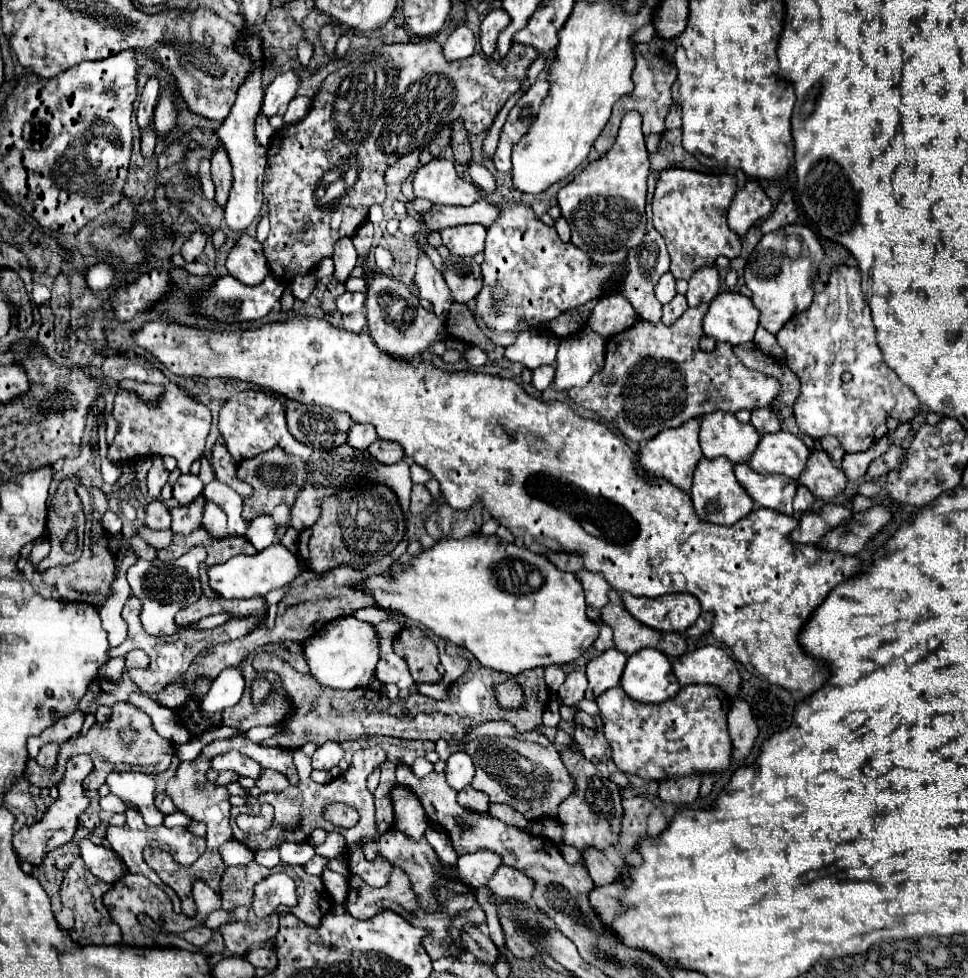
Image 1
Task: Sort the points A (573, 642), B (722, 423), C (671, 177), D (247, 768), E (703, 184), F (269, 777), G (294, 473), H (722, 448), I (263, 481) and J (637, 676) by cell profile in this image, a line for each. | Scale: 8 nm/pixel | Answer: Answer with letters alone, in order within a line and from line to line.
A
B H
C E
D
F
G I
J

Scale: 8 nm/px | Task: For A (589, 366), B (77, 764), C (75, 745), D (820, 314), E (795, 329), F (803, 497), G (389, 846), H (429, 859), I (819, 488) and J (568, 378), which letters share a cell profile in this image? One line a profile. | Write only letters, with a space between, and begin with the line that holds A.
A J
B
C
D E
F
G H
I

